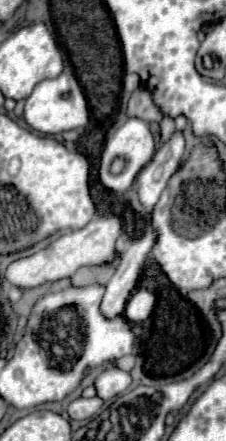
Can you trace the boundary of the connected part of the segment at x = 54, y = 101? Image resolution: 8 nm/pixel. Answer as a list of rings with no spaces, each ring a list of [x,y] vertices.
[[[66,67],[58,77],[44,79],[34,87],[32,95],[26,99],[26,105],[24,105],[24,119],[34,131],[42,135],[56,135],[62,131],[80,129],[88,125],[90,121],[88,103],[78,79],[74,77],[72,67]]]

